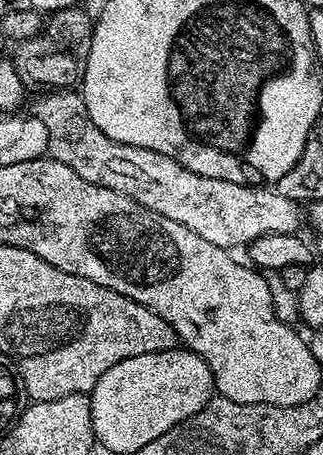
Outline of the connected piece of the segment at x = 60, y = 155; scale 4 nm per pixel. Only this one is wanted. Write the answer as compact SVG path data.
M73 89L41 93L31 109L47 129L48 154L67 169L75 169L83 181L123 193L128 199L187 225L199 237L226 249L244 248L267 233L297 233L303 227L303 211L294 199L283 197L272 186L232 183L191 173L179 161L151 149L111 141L87 113L87 105Z

